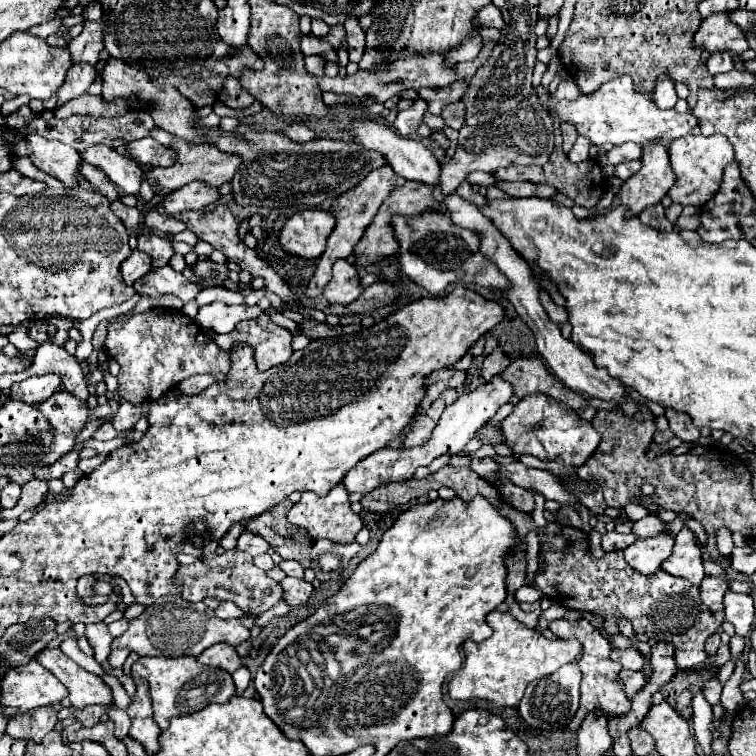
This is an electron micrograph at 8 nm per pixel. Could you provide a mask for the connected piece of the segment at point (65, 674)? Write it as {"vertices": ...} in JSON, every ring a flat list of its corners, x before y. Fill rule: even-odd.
{"vertices":[[60,649,42,651,38,655,38,663,44,665,50,673,54,673,68,687,70,691,68,699,76,709,84,709,88,705,112,703,112,689,104,683,104,679,78,667]]}

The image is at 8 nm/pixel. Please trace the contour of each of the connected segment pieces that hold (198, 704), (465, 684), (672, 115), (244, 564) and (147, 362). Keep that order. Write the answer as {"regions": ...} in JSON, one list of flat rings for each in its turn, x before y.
{"regions":[[[140,657,136,665,132,665,132,679,144,677,150,685,152,705,154,705,154,721,160,729,168,729,168,721,172,717,182,717,204,709,210,703,226,703,236,695,236,685,232,675,206,667,196,661,196,657]],[[492,611,490,613,490,625,494,629,492,637,482,641,482,643,472,643,466,641,464,643,464,665,460,667,460,671,454,673,454,677,450,679,450,697,456,701,466,701,466,699,486,699,492,701,496,705,502,707,516,707,524,695,524,689,528,683,546,677,548,673,554,673,556,669,560,669,566,663,572,663,580,651,580,641,576,639,546,639,540,631,532,631,526,625,522,625,518,619,514,619,510,613,500,613,500,611]],[[616,77,606,81,602,87,598,87,590,95,580,95,574,101,556,101,552,95,546,103,550,113,556,113,560,123,570,123,576,127,578,135,588,137,594,145,622,145,628,141,634,141,638,145,644,145,656,137,662,139,664,145,670,145,670,141,690,133,692,127,698,125,698,119,688,113,678,113,674,109,658,109,656,103,648,93,636,93,630,77]],[[232,549,214,559,198,559,192,565,182,565,178,571,182,579,182,597,188,601,202,601,206,597,218,597,220,601,236,603,246,615,260,615,268,611,282,599,282,587,274,579,270,579,262,569,254,565,254,559,240,551]],[[158,307,132,315,124,323,112,323,108,327,104,347,122,367,118,375,120,397,134,405,150,403,156,397,162,397,164,393,176,389,186,377,198,373,226,375,230,371,230,355,222,353,214,339,180,309]]]}

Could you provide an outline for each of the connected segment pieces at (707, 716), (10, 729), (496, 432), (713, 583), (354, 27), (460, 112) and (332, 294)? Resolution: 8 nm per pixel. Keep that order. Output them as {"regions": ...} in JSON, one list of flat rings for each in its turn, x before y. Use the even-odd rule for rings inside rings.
{"regions":[[[702,691,694,693,692,699,692,723,694,723,694,733,696,739,700,743,700,747,706,751,706,755,710,753,710,743,712,743,712,731,710,731,710,721,712,721,712,707,708,705,708,701,704,699]],[[48,705,12,717,12,721,8,721,6,725,6,735,10,735,12,739,22,739,22,741,32,739,34,743,40,743,44,735,56,727,56,723,58,723,56,711]],[[484,425,482,429,480,429,480,433,478,433,478,439,482,441,482,443,490,443,490,445,500,445,500,443,504,443,504,435,502,435,502,431,500,431,500,427,494,427,494,425]],[[706,577,700,585,700,597,702,601,710,607,710,611,714,613,722,613,724,611,724,593,730,591,730,583,726,579,720,579,720,577]],[[346,19,344,23,346,29,346,41,348,41,348,53,350,53,350,61,360,61,362,53,364,53,364,45,366,45,366,35,358,23,358,19]],[[458,101,458,103,446,103,442,107,442,119,446,121,446,125,454,131,460,131,466,121,464,121,464,115,466,115,466,105,464,101]],[[336,261,332,279,328,281,322,295,328,299,330,305,348,305,354,299,358,299,360,293,362,287,356,269,348,265,348,261]]]}

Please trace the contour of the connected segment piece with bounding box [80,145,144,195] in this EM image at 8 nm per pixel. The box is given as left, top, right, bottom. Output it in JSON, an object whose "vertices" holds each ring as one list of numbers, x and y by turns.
{"vertices":[[92,145,86,151,82,151,80,155,88,163,100,167,108,175,108,179,118,187,120,193,138,195,144,171,136,159,132,159,128,155,120,155,118,151,114,151,112,147,106,147,106,145]]}

